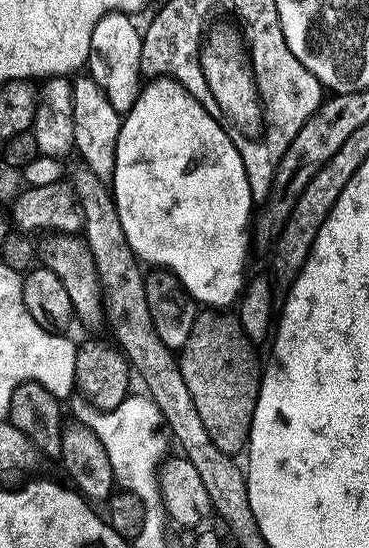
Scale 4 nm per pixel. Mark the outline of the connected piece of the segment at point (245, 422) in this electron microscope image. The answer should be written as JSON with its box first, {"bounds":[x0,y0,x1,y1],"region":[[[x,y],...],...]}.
{"bounds":[177,311,263,455],"region":[[[201,311],[191,327],[191,335],[187,335],[187,343],[183,343],[177,357],[177,366],[183,375],[183,383],[187,383],[191,403],[195,403],[195,412],[203,423],[203,431],[211,435],[211,443],[215,443],[219,451],[230,455],[244,454],[249,444],[249,432],[263,376],[263,365],[257,362],[256,351],[254,343],[241,326],[240,316],[233,314],[232,317],[229,311]]]}

